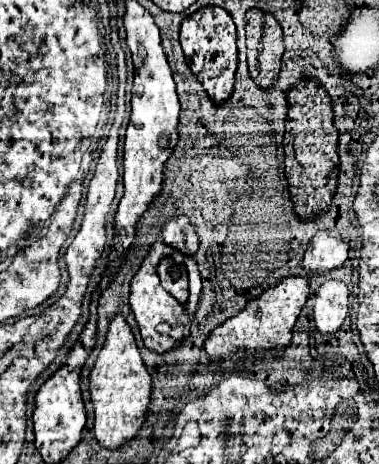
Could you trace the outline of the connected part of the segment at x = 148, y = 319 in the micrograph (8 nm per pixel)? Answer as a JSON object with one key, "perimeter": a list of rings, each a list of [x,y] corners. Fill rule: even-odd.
{"perimeter":[[[157,240],[157,242],[151,244],[147,256],[143,258],[143,264],[139,266],[137,274],[133,276],[133,280],[131,280],[131,290],[129,290],[129,292],[131,292],[131,294],[129,294],[129,306],[131,306],[133,314],[135,314],[135,320],[137,320],[137,324],[139,324],[139,330],[141,330],[141,336],[143,336],[145,346],[147,346],[149,350],[153,350],[153,352],[167,352],[169,348],[175,346],[175,338],[171,338],[171,336],[165,334],[165,332],[157,332],[157,326],[163,324],[163,322],[167,322],[167,324],[171,324],[171,326],[175,328],[177,324],[187,326],[187,324],[191,322],[193,312],[195,312],[195,306],[197,306],[197,300],[199,300],[199,292],[201,292],[201,280],[199,280],[197,262],[195,262],[195,258],[187,258],[187,254],[179,254],[177,250],[171,250],[171,246],[167,246],[165,242]],[[163,256],[171,256],[171,258],[183,262],[185,266],[189,266],[189,300],[187,300],[185,304],[181,304],[179,300],[175,300],[175,298],[159,284],[159,276],[157,276],[157,270],[155,270],[155,268],[157,268],[157,264],[159,264],[159,260],[161,260]]]}

